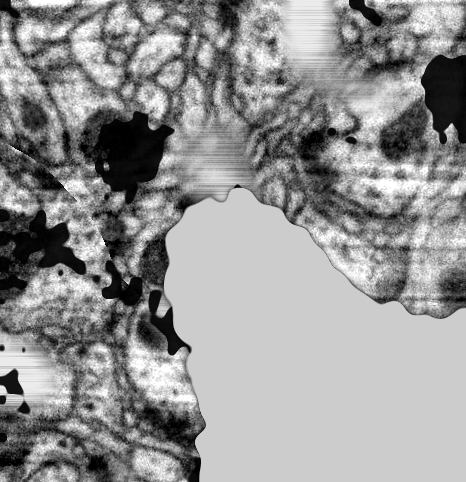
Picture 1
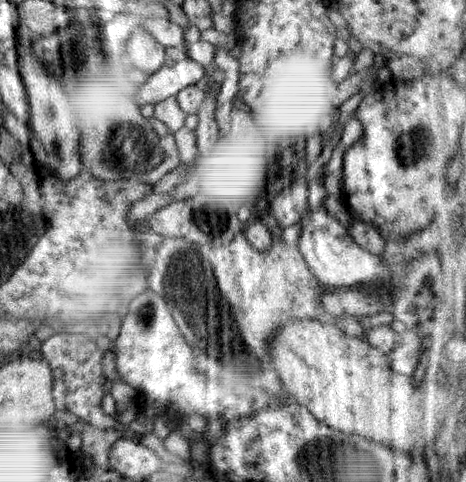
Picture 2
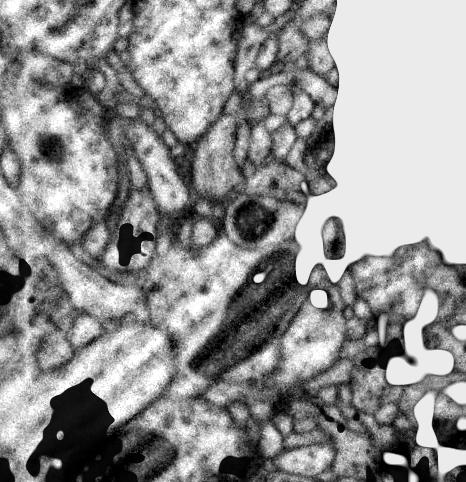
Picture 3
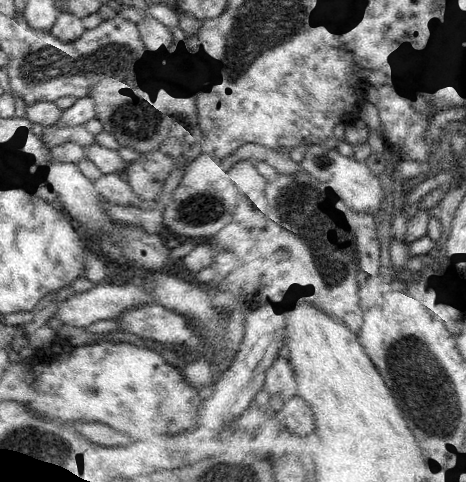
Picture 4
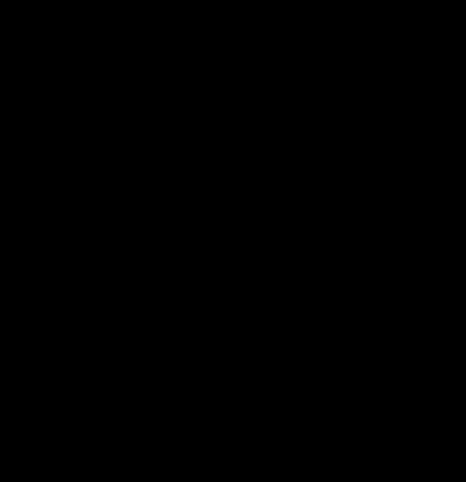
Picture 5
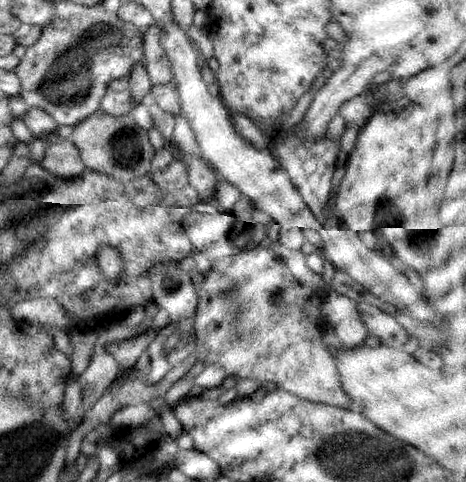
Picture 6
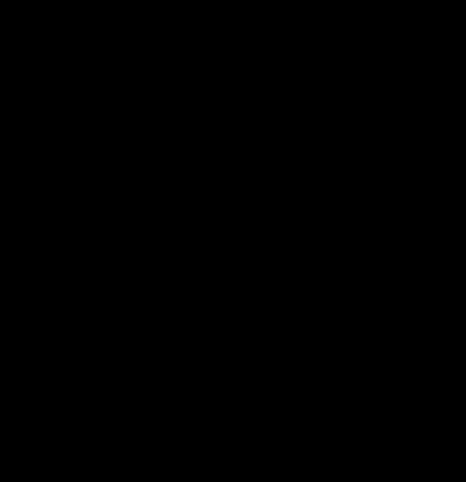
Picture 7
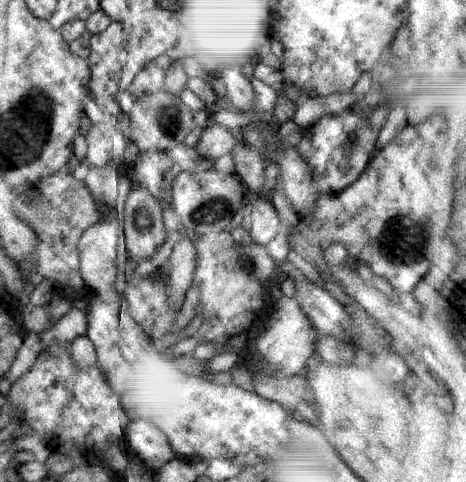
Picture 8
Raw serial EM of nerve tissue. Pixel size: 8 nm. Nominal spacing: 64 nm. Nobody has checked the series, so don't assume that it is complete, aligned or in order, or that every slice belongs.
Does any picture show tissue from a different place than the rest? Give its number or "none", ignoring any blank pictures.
none

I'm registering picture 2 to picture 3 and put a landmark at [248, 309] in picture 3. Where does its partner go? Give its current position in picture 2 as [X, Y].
[219, 316]

